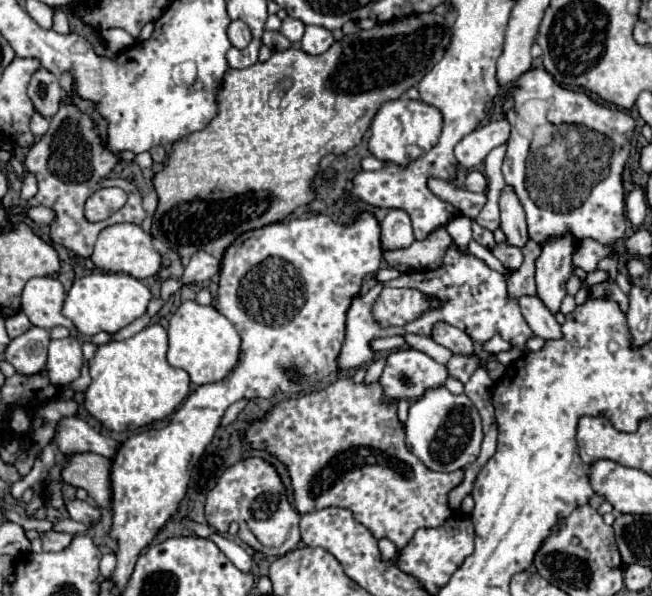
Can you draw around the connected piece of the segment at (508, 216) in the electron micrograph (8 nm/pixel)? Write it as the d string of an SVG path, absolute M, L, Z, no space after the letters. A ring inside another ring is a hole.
M505 186L501 192L499 210L501 210L501 230L505 232L507 242L521 248L529 236L527 236L523 206L511 186Z

